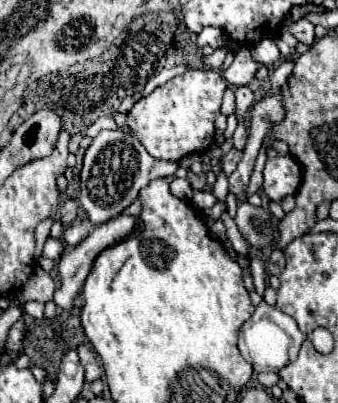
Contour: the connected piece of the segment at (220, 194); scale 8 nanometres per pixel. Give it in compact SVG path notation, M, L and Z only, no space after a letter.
M221 168L219 176L217 176L217 182L215 182L215 186L213 186L213 194L217 196L217 200L225 200L227 192L229 192L229 184L227 184L227 176L225 176L225 172L223 172L223 168Z

